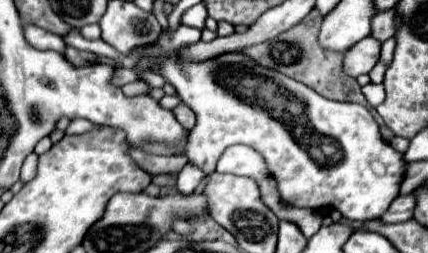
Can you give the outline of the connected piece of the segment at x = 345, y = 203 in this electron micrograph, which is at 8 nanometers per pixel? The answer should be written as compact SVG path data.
M181 24L175 32L163 34L155 46L149 46L143 56L147 58L165 58L161 76L175 86L179 98L195 112L197 124L189 132L187 150L185 156L189 164L195 164L197 168L205 170L205 174L215 170L215 164L223 150L231 144L247 144L253 150L257 150L267 164L267 170L277 180L277 190L281 198L291 206L305 206L305 208L335 208L339 210L347 220L371 220L381 218L389 204L399 196L401 178L405 174L407 162L401 152L391 148L387 142L381 140L379 126L369 114L369 110L355 102L335 102L329 98L319 96L309 86L285 78L285 74L279 74L275 70L257 66L241 52L229 52L221 54L219 58L207 60L207 62L183 62L175 58L175 52L183 44L197 42L201 38L199 28L191 28Z

